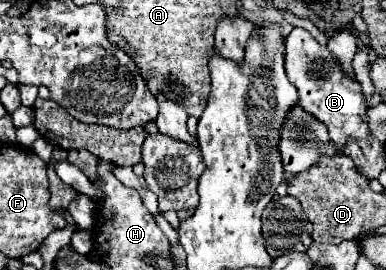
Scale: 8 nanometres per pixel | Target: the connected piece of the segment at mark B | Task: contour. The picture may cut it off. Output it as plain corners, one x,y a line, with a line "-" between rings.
294,28
286,38
286,74
300,92
300,106
328,126
330,140
342,148
346,138
368,138
366,100
360,84
348,78
326,46
320,46
310,32

